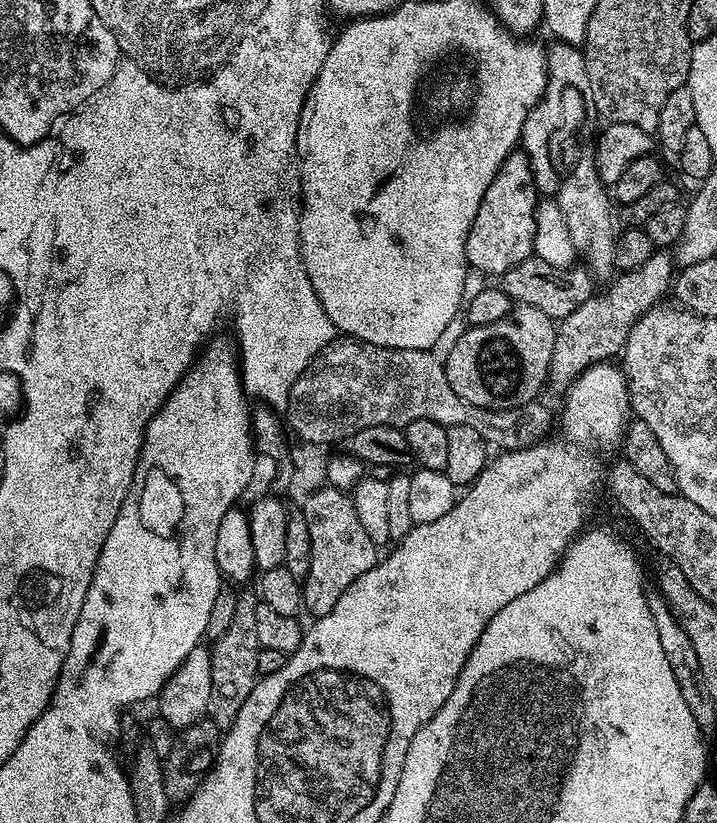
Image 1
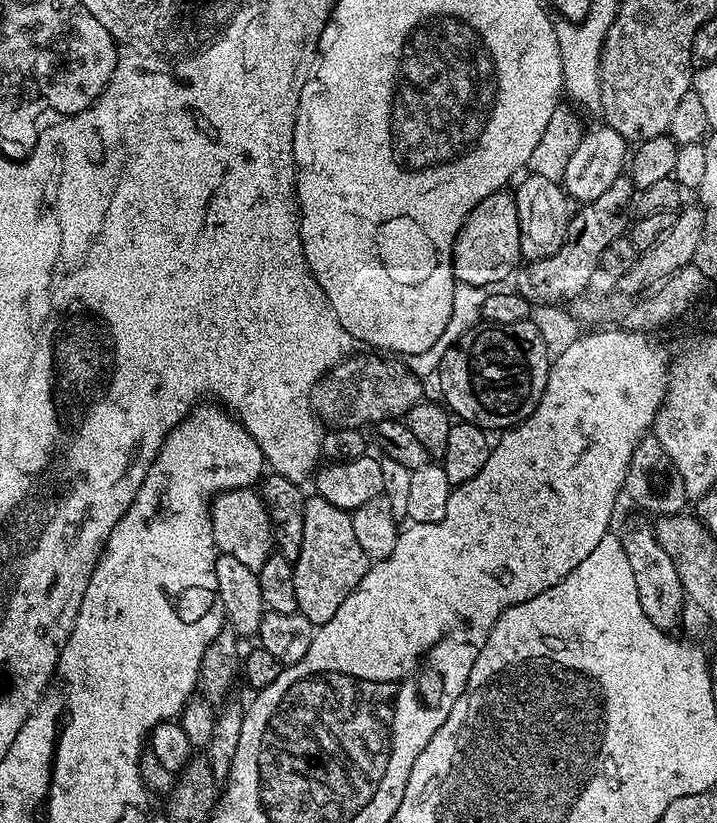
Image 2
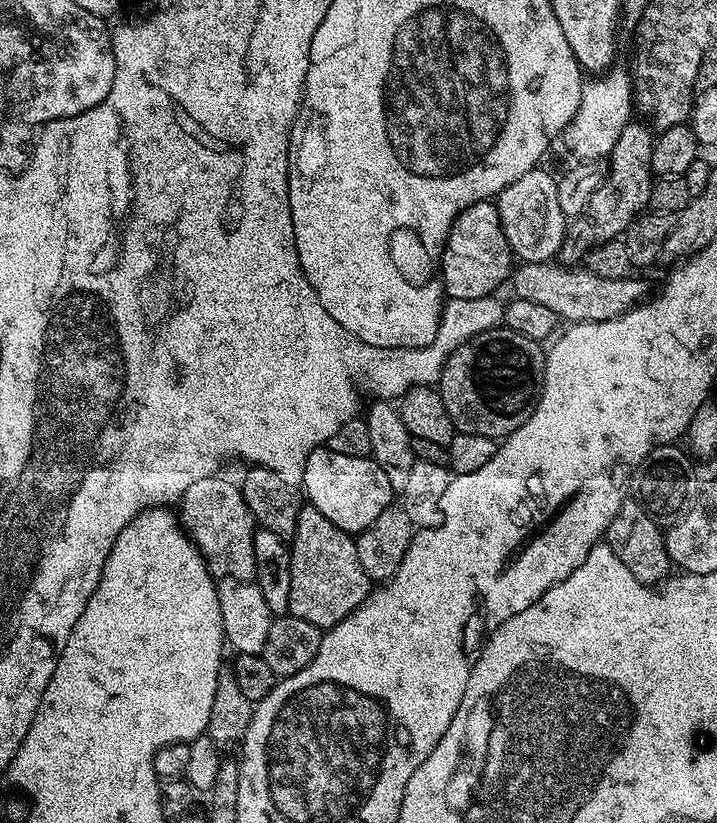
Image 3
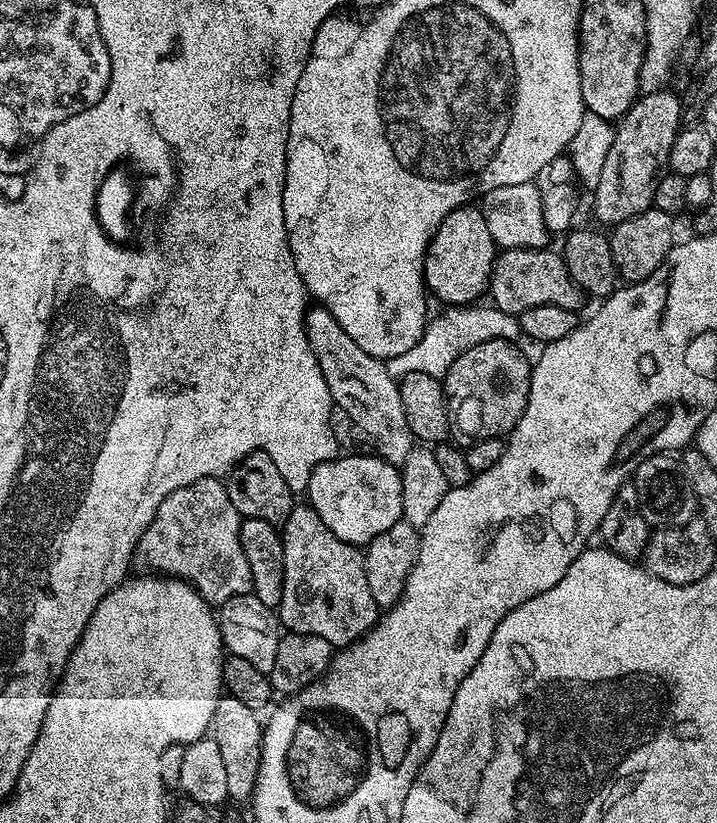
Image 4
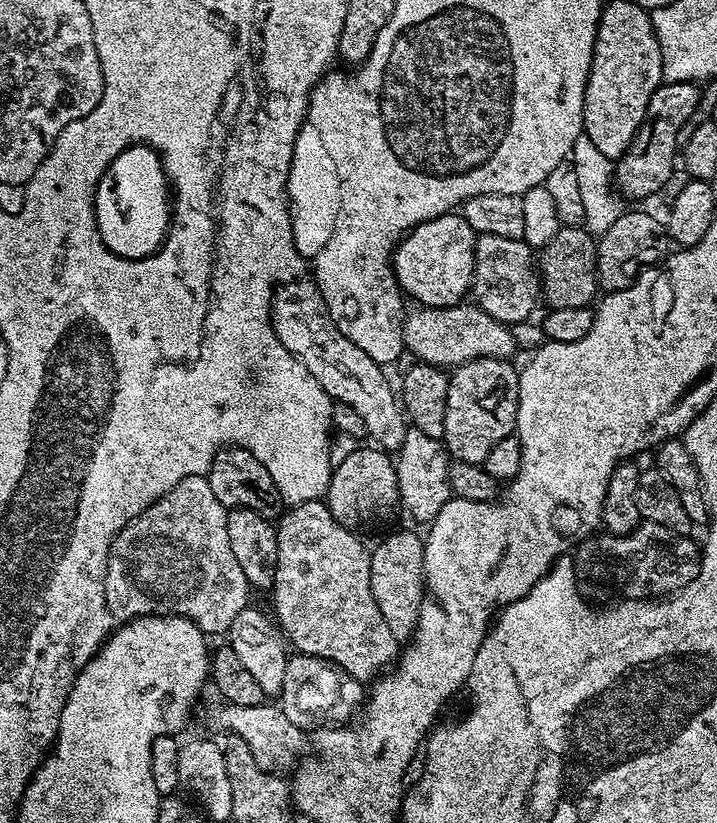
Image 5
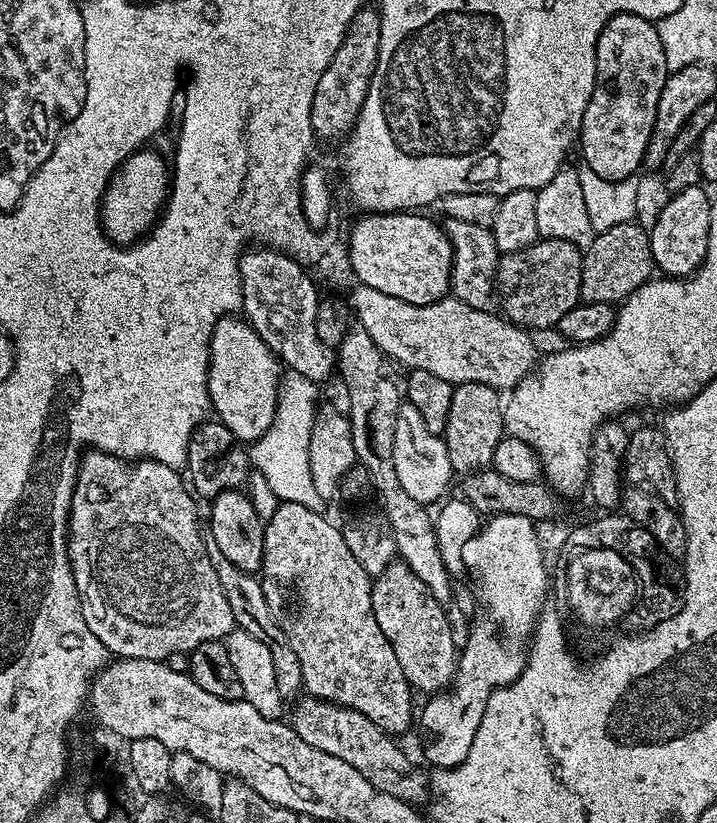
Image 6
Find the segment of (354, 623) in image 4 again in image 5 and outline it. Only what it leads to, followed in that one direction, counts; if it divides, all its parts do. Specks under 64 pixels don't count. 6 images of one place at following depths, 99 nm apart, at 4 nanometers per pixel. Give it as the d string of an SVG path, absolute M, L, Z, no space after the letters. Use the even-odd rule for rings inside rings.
M324 500L289 507L276 524L278 566L274 570L270 595L272 608L276 611L275 623L287 643L296 647L293 649L297 653L331 660L343 670L345 677L372 682L397 659L398 641L394 634L390 634L390 626L386 626L386 618L382 618L374 594L370 594L372 554L369 545L364 545L355 535L353 529L340 525L331 516Z

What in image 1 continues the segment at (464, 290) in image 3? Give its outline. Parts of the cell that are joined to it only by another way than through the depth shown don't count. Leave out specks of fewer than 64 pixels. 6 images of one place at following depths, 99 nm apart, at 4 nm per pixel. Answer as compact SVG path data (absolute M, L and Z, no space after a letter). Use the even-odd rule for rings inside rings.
M523 150L508 153L506 162L502 162L498 174L494 174L494 182L490 182L482 198L482 206L478 206L478 214L474 214L474 222L466 238L469 269L482 272L488 278L500 278L518 266L518 262L529 259L533 255L533 222L537 202L538 193L527 154Z

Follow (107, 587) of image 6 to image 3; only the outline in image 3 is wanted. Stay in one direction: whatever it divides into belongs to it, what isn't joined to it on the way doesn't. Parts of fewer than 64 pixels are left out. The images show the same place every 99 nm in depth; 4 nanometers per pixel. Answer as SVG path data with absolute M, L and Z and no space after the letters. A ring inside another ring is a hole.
M217 474L210 478L198 478L194 486L186 489L178 501L178 519L189 540L202 554L213 577L252 580L256 575L254 534L258 525L246 506L241 485L231 484L222 477Z

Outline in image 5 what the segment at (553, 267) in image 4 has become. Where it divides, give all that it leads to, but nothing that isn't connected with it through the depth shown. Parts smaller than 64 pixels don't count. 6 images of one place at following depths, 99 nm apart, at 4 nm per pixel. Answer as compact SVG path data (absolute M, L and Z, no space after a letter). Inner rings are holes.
M480 234L474 250L474 274L471 295L481 308L499 324L515 326L525 323L536 307L542 304L542 281L533 249L523 240L502 238L502 234Z

